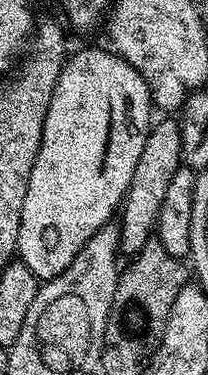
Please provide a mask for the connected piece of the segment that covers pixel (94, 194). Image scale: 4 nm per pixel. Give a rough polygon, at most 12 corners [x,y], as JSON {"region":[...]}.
{"region":[[71,53],[17,257],[60,276],[119,213],[150,134],[120,54]]}

